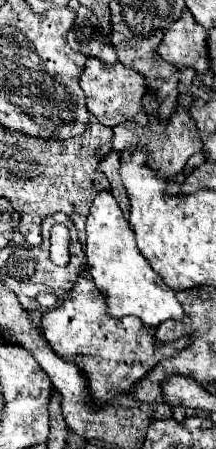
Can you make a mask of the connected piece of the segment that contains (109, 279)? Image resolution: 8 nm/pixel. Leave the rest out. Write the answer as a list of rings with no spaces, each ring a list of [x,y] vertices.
[[[109,191],[95,197],[85,229],[85,263],[91,279],[95,281],[95,287],[107,301],[107,313],[111,317],[133,315],[139,317],[147,329],[159,327],[167,319],[183,319],[183,309],[175,297],[175,291],[171,291],[155,275],[147,259],[141,255],[135,243],[135,233],[125,221],[115,197]]]

